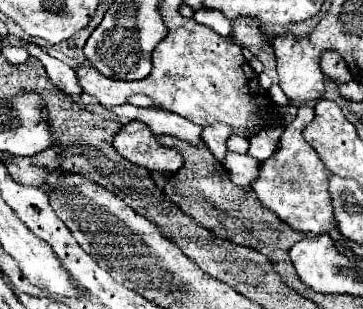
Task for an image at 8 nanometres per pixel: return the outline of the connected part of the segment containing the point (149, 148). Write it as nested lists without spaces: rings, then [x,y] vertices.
[[[144,122],[124,124],[118,134],[114,134],[112,144],[118,154],[150,172],[176,172],[182,166],[182,156],[176,150],[160,146]]]

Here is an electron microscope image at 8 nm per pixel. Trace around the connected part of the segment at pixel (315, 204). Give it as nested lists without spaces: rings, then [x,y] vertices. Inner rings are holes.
[[[308,104],[298,106],[298,116],[284,128],[284,134],[278,142],[278,150],[262,162],[258,178],[250,182],[250,188],[256,192],[258,202],[264,208],[270,208],[282,222],[292,230],[304,234],[304,238],[318,238],[336,228],[334,206],[330,206],[330,190],[324,162],[320,162],[318,152],[304,140],[302,130],[314,118],[314,110]]]

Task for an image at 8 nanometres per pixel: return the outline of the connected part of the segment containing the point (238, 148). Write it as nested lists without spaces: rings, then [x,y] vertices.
[[[231,135],[227,140],[228,150],[236,153],[245,153],[248,151],[250,141],[248,138],[244,138],[238,135]]]

